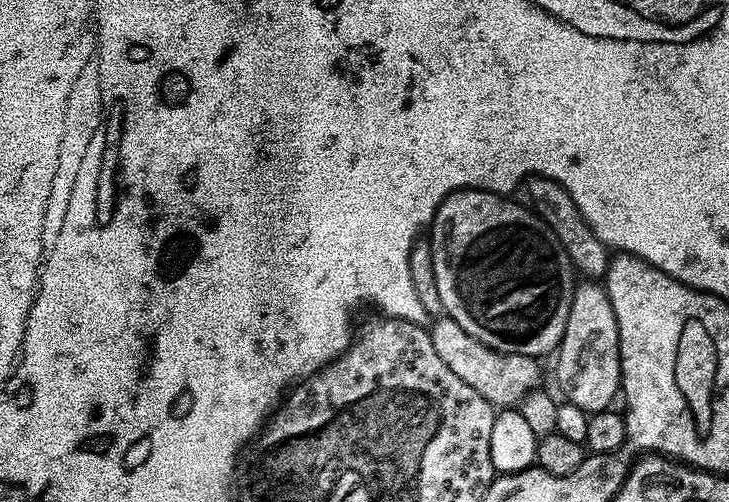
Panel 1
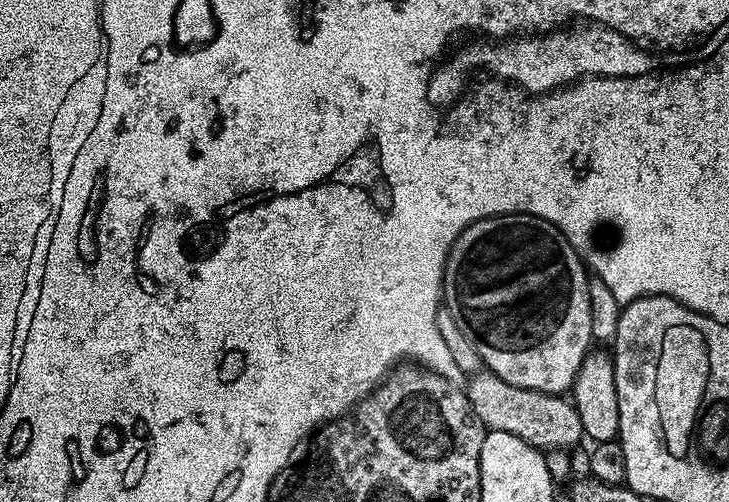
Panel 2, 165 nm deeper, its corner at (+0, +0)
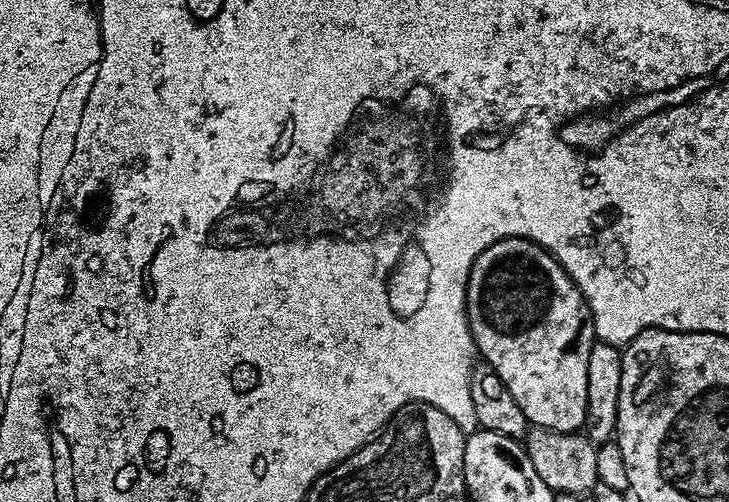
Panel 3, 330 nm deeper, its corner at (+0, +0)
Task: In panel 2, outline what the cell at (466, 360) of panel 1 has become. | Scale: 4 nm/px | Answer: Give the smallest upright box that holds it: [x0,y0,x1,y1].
[466,370,585,450]

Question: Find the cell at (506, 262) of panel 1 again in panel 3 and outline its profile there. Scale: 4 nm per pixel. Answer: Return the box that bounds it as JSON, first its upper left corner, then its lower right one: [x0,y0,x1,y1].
[466,236,594,432]

